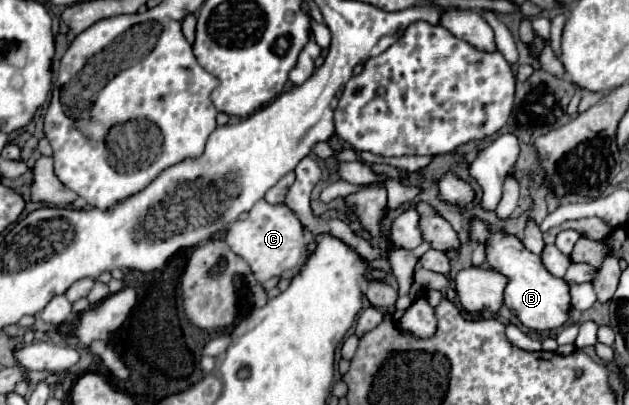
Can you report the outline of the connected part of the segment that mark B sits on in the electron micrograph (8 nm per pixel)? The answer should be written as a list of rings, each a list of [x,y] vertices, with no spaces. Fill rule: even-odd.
[[[469,220],[469,232],[473,240],[479,240],[487,246],[487,264],[509,278],[505,288],[505,306],[513,316],[521,320],[529,330],[557,330],[567,324],[571,314],[571,294],[569,284],[563,278],[553,278],[549,270],[545,270],[539,256],[529,252],[517,238],[505,236],[503,232],[493,232],[479,220]]]

